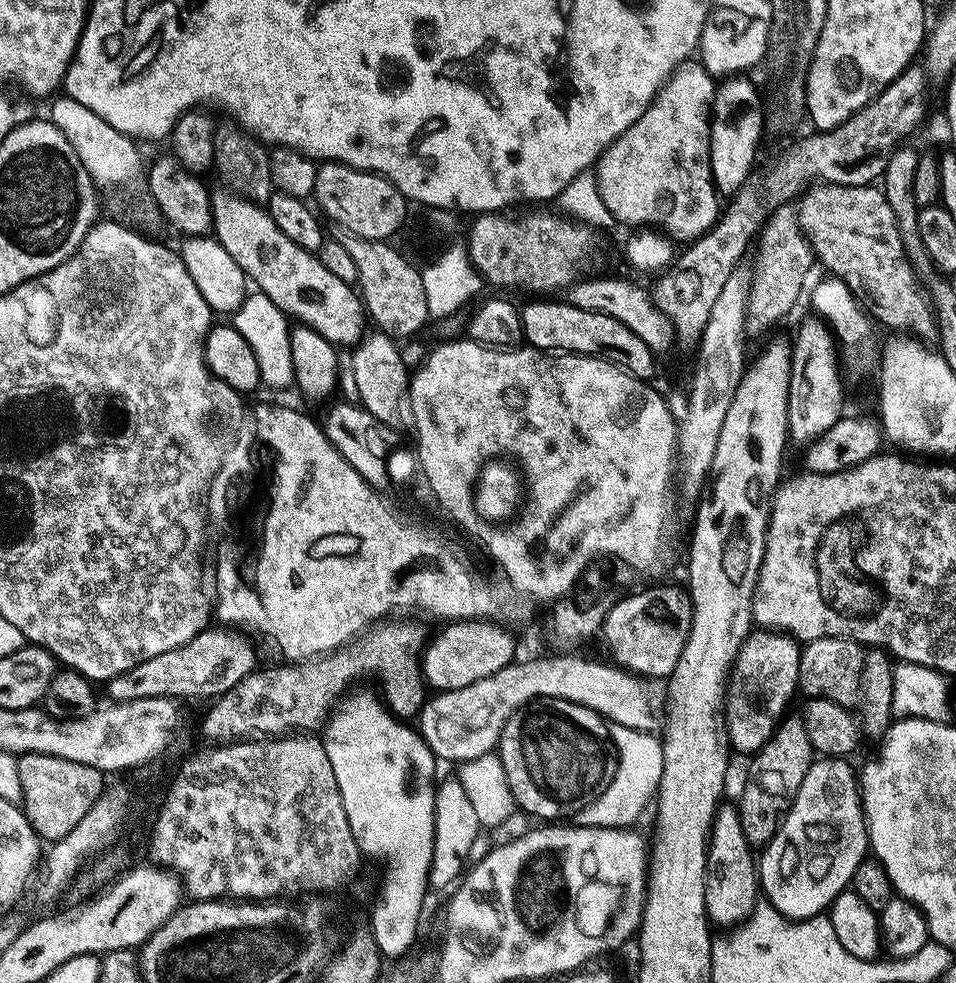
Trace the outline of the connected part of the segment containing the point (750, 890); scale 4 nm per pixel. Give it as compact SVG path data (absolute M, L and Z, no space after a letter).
M721 807L710 833L708 845L708 871L704 877L706 886L706 910L713 925L721 924L727 930L735 929L751 919L758 905L758 864L752 860L754 848L748 842L739 811L735 807Z

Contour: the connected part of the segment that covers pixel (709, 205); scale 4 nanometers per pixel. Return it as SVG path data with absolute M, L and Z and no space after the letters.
M700 62L683 64L671 76L664 88L649 106L646 114L614 141L594 169L598 190L606 208L617 225L629 224L632 230L655 226L663 230L673 241L688 246L707 236L722 219L722 197L712 180L712 113L716 103L718 84Z

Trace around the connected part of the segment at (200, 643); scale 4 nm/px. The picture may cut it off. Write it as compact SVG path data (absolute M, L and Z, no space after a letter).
M206 628L186 646L175 648L166 654L158 654L158 658L150 658L146 662L142 662L134 670L107 681L106 688L108 688L109 701L117 704L129 704L135 700L158 698L159 700L185 702L184 700L194 700L196 698L212 698L211 700L216 700L230 694L244 679L257 671L258 658L256 650L250 642L252 640L241 631L232 628L218 629L220 630Z

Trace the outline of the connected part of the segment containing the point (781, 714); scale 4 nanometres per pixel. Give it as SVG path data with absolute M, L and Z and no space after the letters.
M771 630L753 631L742 646L726 692L726 740L735 751L760 753L784 723L792 699L798 696L801 651L791 636Z

